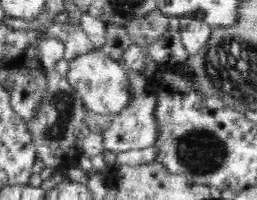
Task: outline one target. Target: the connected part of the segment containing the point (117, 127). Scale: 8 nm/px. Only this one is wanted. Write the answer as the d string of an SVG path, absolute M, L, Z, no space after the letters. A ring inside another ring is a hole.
M145 90L134 97L132 103L117 116L103 135L103 145L111 153L145 149L155 146L159 137L158 123L159 96Z

